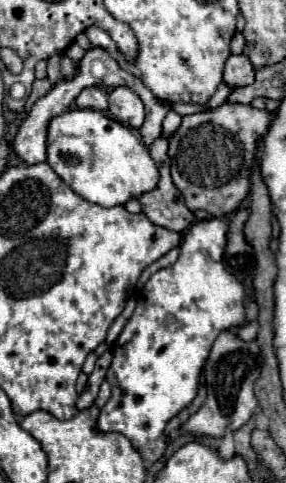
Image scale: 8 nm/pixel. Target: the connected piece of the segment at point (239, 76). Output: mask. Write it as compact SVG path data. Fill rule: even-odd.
M231 55L225 63L223 81L227 85L239 87L239 85L251 85L255 81L255 67L251 65L249 57L245 55Z

